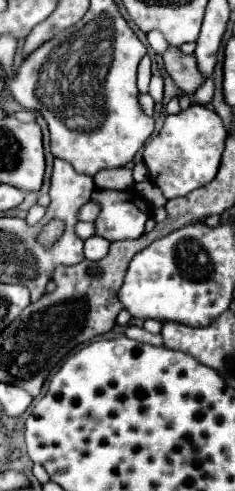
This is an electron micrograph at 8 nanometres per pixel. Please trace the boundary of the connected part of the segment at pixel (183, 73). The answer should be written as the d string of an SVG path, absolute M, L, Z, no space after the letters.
M168 46L168 50L162 54L164 58L164 66L168 70L168 74L172 76L172 80L176 82L176 86L184 92L196 92L198 86L202 86L204 78L198 74L194 56L190 54L182 54L182 50L178 46Z

